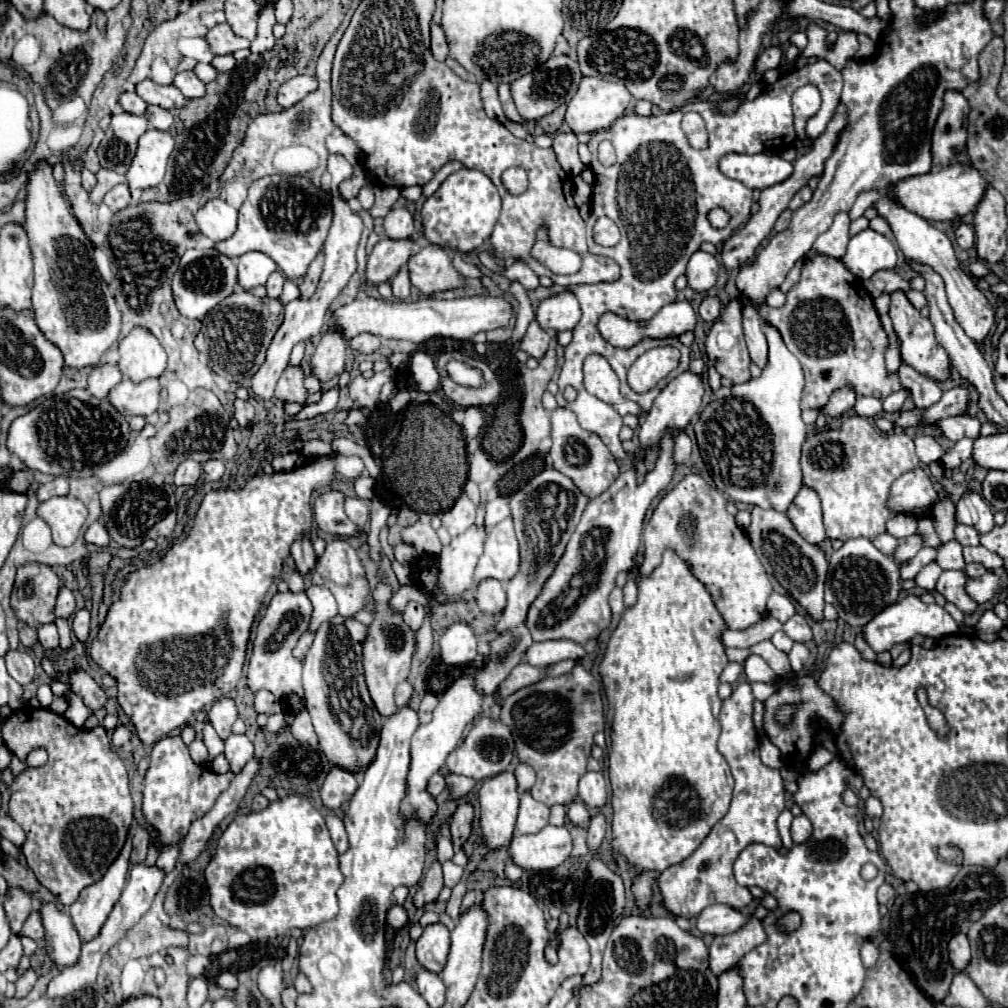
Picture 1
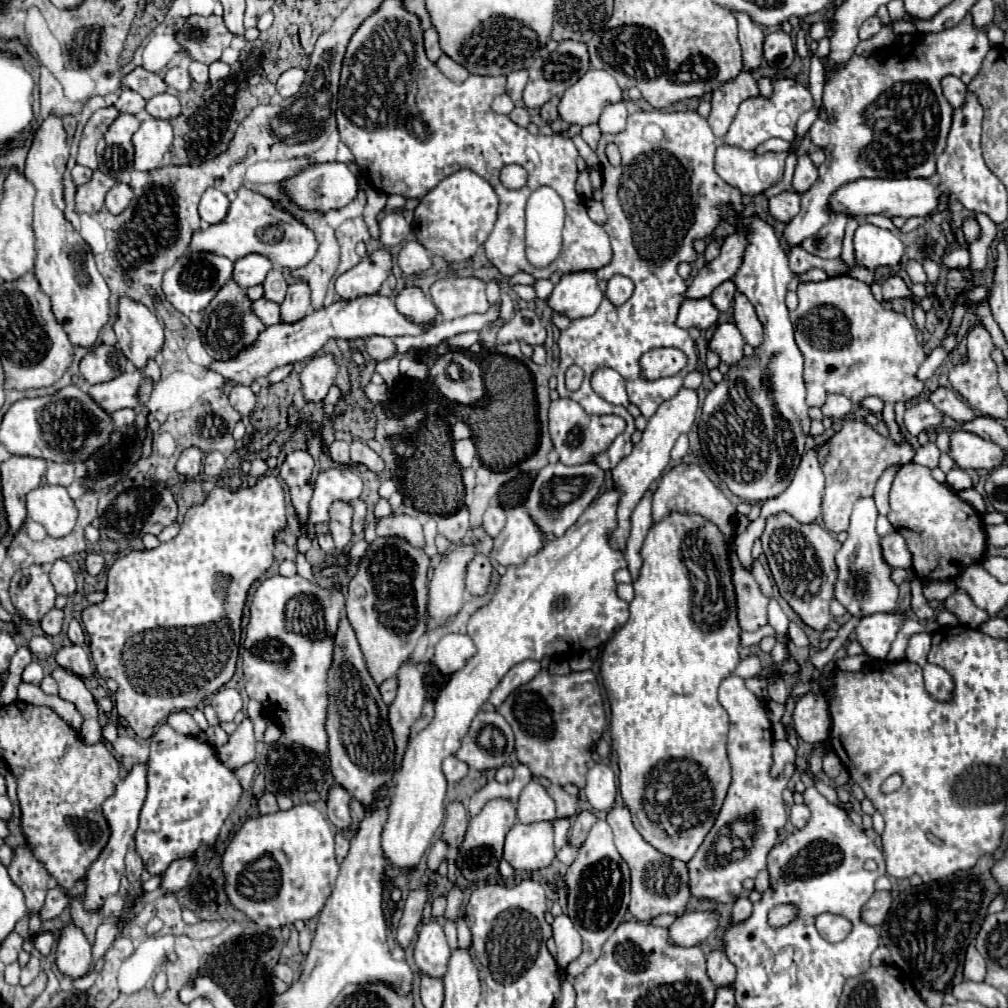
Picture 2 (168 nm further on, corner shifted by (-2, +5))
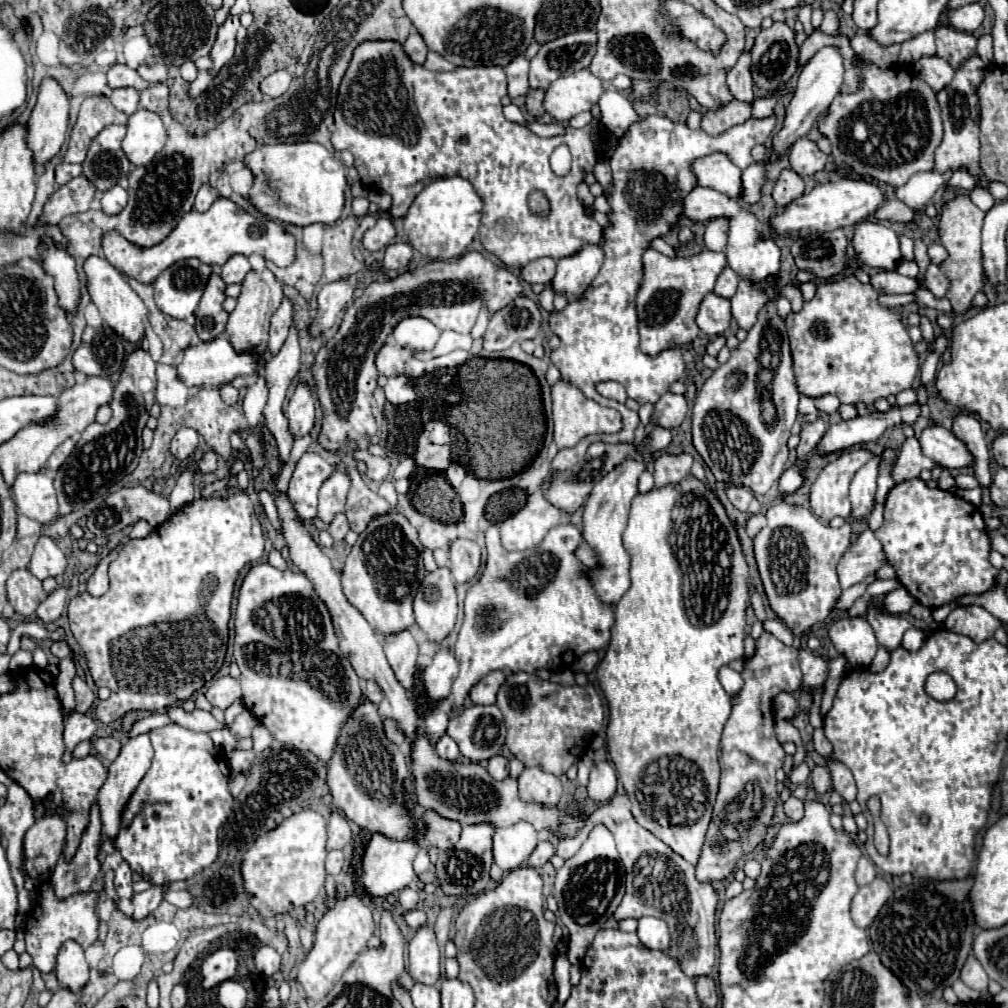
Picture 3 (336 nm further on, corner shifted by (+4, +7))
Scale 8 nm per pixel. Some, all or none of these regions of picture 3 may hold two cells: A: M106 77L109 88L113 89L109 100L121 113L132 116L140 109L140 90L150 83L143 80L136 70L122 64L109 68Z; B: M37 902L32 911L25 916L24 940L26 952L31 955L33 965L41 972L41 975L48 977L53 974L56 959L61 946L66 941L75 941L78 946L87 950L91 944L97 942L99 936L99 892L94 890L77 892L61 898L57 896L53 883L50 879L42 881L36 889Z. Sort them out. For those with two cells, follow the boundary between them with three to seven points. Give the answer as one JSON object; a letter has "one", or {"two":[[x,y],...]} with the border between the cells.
{"A":{"two":[[113,89],[116,87],[132,86],[139,91]]},"B":"one"}

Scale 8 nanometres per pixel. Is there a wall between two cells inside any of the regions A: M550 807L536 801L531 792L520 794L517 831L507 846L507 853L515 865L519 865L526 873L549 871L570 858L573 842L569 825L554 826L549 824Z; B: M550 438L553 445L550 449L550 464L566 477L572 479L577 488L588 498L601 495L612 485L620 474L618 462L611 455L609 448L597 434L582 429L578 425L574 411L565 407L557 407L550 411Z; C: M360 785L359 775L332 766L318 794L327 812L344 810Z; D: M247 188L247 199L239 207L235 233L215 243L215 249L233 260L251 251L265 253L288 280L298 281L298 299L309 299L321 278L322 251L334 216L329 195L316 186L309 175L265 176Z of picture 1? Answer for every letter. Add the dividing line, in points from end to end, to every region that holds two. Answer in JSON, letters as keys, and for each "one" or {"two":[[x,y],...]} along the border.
{"A":{"two":[[548,824],[536,832],[516,832]]},"B":"one","C":"one","D":{"two":[[322,252],[310,262],[299,281]]}}

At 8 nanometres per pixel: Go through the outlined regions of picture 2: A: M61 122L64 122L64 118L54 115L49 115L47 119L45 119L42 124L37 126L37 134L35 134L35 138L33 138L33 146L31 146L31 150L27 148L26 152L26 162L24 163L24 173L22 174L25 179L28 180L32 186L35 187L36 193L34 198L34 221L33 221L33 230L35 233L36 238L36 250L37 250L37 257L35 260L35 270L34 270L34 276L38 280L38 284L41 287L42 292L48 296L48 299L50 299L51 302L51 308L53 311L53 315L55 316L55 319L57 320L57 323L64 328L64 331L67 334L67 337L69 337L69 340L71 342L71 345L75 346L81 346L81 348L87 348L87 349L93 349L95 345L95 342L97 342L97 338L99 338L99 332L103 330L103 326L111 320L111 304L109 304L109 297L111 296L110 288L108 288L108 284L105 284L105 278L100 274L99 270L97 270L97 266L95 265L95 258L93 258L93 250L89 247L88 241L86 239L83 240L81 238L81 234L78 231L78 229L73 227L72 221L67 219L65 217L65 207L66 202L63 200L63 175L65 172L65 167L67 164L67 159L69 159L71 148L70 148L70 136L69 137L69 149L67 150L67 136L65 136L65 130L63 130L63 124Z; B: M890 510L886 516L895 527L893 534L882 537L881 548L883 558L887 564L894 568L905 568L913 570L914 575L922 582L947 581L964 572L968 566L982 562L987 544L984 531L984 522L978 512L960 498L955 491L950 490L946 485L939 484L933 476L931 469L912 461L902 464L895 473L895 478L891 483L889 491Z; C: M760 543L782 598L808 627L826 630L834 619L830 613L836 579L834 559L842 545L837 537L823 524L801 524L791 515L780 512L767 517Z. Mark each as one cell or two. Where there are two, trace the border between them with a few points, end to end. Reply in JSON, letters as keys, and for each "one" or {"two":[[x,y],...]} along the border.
{"A":"one","B":{"two":[[895,531],[898,531],[906,541],[906,545],[912,555],[912,569]]},"C":"one"}

